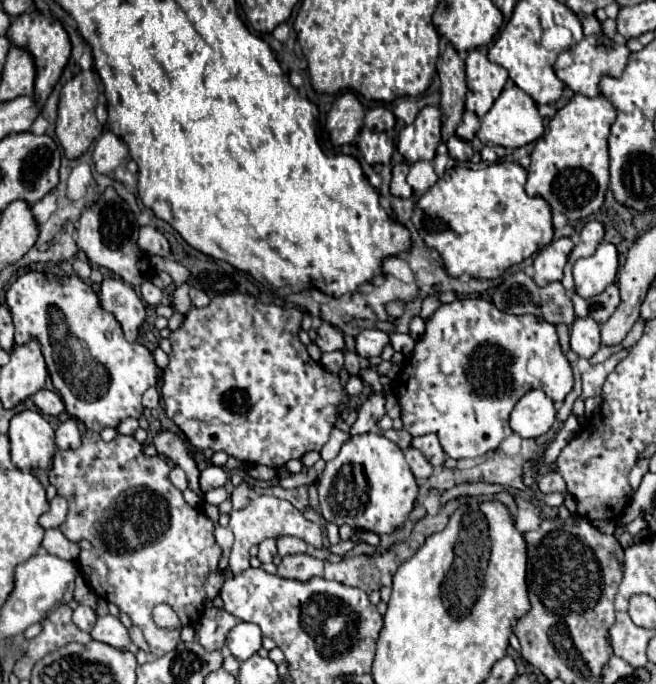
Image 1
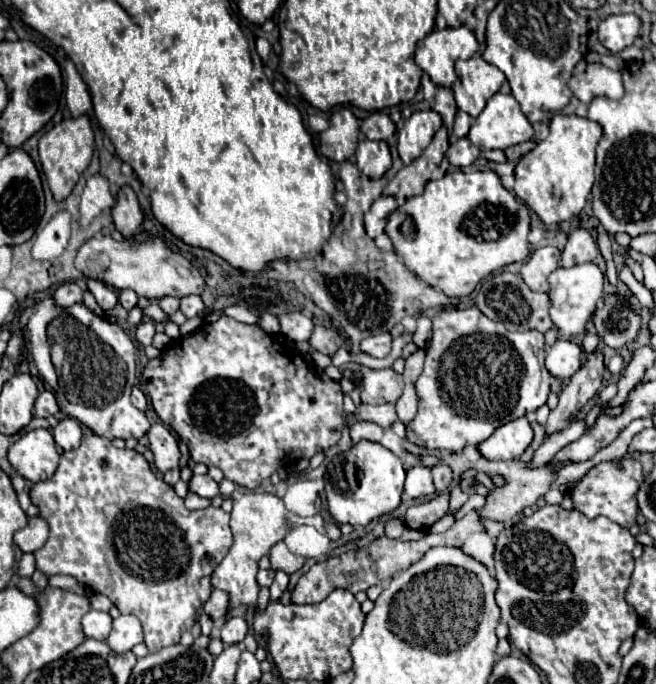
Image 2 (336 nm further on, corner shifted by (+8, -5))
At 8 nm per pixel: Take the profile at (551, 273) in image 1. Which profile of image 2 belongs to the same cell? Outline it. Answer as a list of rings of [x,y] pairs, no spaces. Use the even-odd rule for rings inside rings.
[[[544,246],[538,248],[536,252],[530,254],[530,258],[524,262],[520,274],[524,282],[534,290],[534,292],[548,292],[548,274],[558,268],[560,260],[560,250],[554,246]]]

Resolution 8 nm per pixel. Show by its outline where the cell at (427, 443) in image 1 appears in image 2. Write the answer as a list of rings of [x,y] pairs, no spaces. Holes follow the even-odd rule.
[[[440,462],[440,464],[432,466],[432,476],[434,476],[436,492],[444,492],[444,490],[448,490],[450,480],[452,480],[452,470],[450,470],[450,466],[448,466],[448,464]]]

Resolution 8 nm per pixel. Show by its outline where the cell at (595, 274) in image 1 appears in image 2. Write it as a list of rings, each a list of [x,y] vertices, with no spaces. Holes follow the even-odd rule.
[[[580,264],[572,268],[558,268],[548,276],[550,284],[550,318],[558,328],[558,338],[574,338],[576,334],[584,332],[584,326],[592,318],[592,312],[596,308],[596,302],[602,298],[604,288],[604,274],[594,264]]]

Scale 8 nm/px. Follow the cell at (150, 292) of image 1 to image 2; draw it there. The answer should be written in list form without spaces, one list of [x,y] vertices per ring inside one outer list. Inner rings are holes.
[[[122,290],[120,296],[118,296],[118,302],[126,308],[126,310],[132,310],[136,304],[138,304],[138,294],[134,290]]]

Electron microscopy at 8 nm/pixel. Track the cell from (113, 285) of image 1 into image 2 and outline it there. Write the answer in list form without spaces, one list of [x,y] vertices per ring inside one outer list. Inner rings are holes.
[[[88,278],[86,284],[88,284],[88,290],[94,294],[98,306],[100,306],[104,312],[112,310],[112,308],[118,304],[118,294],[116,294],[116,290],[112,290],[110,286],[106,286],[104,282],[90,280],[90,278]]]

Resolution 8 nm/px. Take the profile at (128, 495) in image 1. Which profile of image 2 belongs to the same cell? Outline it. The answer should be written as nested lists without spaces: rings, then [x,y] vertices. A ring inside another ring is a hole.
[[[96,434],[84,436],[76,450],[62,452],[54,476],[50,480],[36,482],[30,490],[30,498],[50,526],[48,542],[34,552],[38,570],[42,570],[46,576],[72,576],[92,592],[108,596],[122,614],[134,614],[142,622],[144,644],[150,652],[176,644],[180,634],[192,628],[194,614],[202,606],[198,598],[200,580],[214,572],[232,546],[232,532],[228,524],[230,514],[214,506],[204,510],[188,510],[184,500],[176,496],[174,488],[150,470],[150,464],[142,454],[126,448],[118,450],[110,440]],[[116,514],[120,514],[124,522],[120,522],[120,534],[112,538],[112,546],[108,546],[106,556],[108,526],[112,526],[112,518],[116,518]],[[204,554],[212,556],[210,564],[200,562]]]

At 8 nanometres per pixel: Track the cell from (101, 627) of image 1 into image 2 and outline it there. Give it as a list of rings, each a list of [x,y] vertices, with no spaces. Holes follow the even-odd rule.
[[[122,614],[112,622],[112,632],[106,640],[106,644],[116,652],[128,652],[132,650],[132,646],[142,642],[142,626],[140,620],[132,614]]]

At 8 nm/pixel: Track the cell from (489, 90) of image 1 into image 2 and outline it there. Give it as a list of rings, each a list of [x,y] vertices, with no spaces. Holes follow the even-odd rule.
[[[482,56],[458,60],[456,76],[458,78],[452,84],[456,104],[470,116],[478,116],[484,110],[486,100],[496,94],[506,80],[506,76],[496,66],[488,64]]]

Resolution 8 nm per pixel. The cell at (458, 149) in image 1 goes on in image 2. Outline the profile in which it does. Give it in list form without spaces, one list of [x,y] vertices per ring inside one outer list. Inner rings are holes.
[[[458,138],[456,142],[452,142],[448,148],[448,154],[446,154],[448,162],[452,166],[460,166],[460,168],[470,166],[476,160],[476,156],[478,156],[478,150],[472,146],[472,142],[468,138]]]

